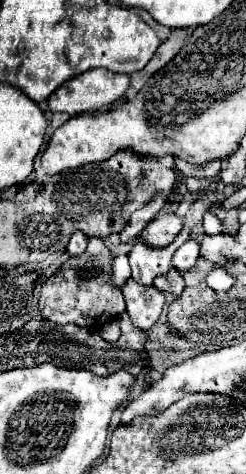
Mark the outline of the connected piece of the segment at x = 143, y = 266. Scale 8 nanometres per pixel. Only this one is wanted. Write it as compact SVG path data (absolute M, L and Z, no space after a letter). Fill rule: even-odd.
M183 228L183 231L175 237L175 241L165 249L149 249L149 245L145 245L139 237L133 245L133 251L129 253L129 263L133 269L131 277L141 285L151 285L157 275L167 273L171 269L173 253L189 239L189 233L191 229Z

